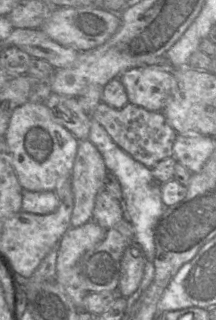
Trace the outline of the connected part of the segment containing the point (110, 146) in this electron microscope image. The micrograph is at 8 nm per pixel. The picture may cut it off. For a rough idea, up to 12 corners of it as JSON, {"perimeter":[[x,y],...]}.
{"perimeter":[[92,118],[88,140],[123,193],[150,278],[154,229],[165,208],[151,168],[123,151]]}

